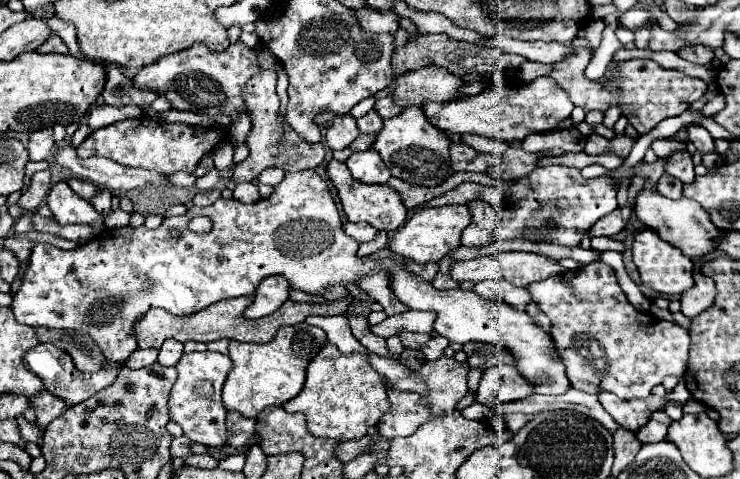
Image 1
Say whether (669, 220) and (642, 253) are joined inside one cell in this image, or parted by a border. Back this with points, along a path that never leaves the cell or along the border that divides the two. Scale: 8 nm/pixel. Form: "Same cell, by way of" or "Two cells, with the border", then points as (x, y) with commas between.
Two cells, with the border (643, 227), (655, 230), (655, 233), (658, 233), (663, 241), (668, 241), (671, 245), (682, 249), (682, 252), (696, 264)

